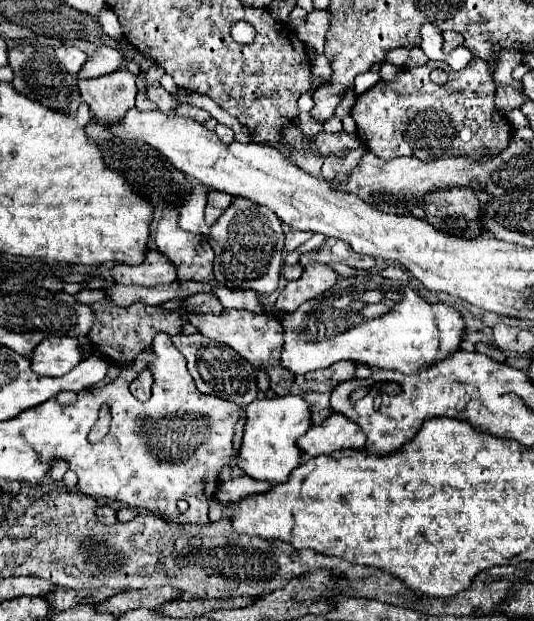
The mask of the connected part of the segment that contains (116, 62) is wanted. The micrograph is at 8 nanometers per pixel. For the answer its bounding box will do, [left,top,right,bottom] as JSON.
[76,45,124,79]

